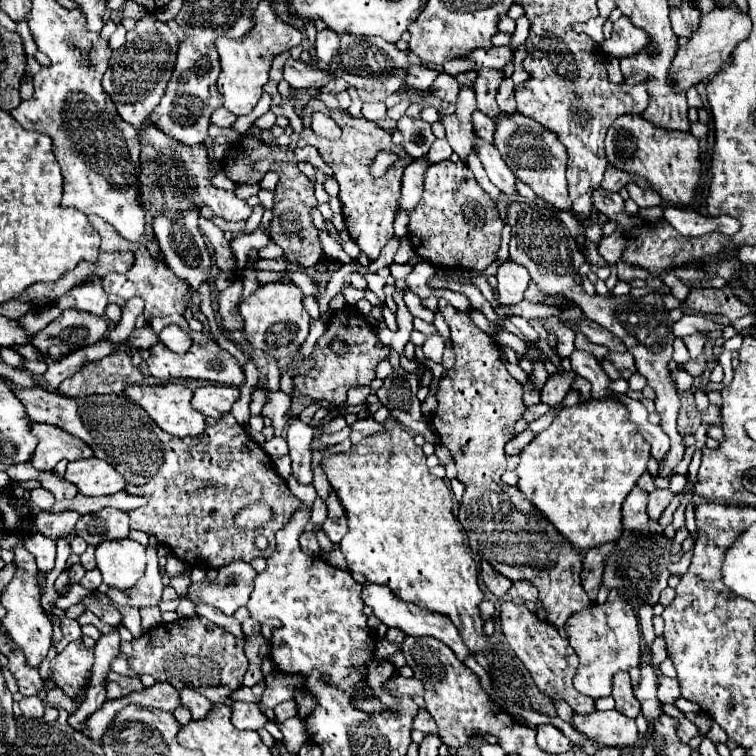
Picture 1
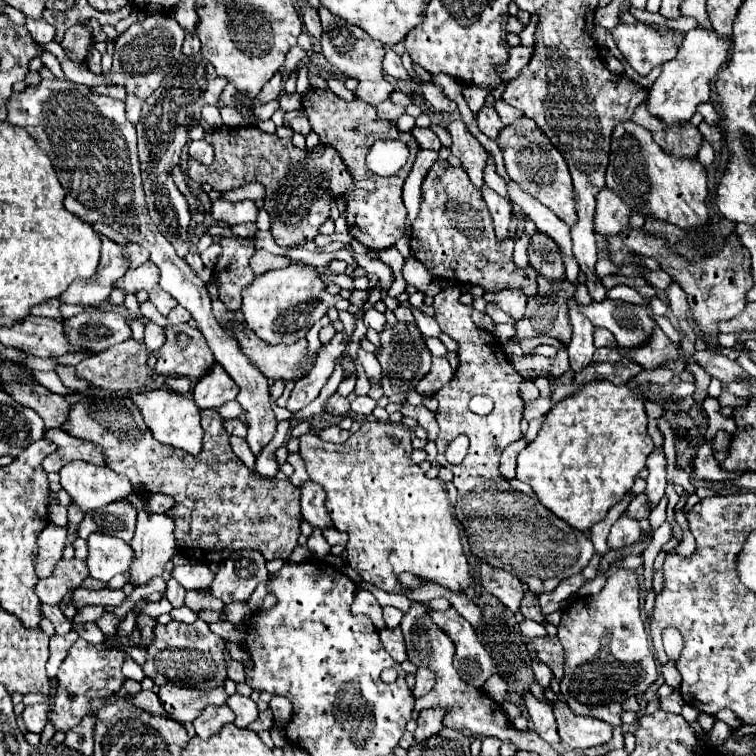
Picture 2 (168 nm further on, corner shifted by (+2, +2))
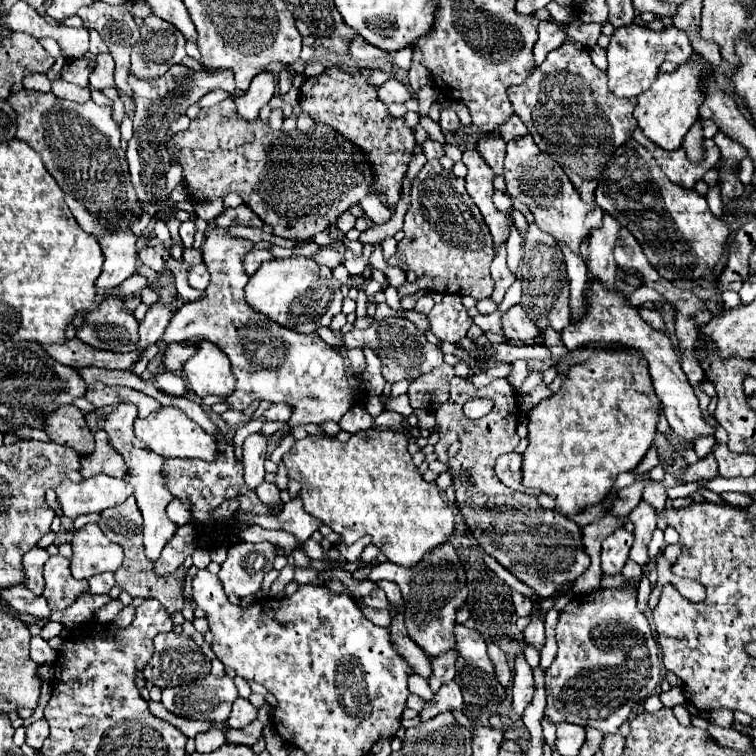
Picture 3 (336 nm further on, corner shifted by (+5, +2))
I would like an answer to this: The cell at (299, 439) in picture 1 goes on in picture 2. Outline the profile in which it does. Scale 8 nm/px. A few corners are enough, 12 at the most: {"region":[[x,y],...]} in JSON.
{"region":[[313,481],[301,487],[301,515],[319,531],[333,527]]}

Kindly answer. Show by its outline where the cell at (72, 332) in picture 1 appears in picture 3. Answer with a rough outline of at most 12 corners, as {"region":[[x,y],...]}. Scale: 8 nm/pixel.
{"region":[[120,297],[84,315],[76,337],[96,349],[134,351],[138,323]]}

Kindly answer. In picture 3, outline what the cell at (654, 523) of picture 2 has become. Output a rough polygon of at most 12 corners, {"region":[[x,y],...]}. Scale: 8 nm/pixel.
{"region":[[624,585],[574,595],[556,625],[546,717],[616,733],[662,665]]}

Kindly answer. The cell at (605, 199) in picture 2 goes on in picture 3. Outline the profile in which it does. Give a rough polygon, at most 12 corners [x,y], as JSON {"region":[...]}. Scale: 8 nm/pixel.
{"region":[[604,213],[590,233],[588,275],[614,287],[620,223]]}

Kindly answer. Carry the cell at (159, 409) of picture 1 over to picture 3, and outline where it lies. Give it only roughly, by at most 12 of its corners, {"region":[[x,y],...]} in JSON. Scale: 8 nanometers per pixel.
{"region":[[178,407],[134,421],[138,445],[212,461],[216,437]]}

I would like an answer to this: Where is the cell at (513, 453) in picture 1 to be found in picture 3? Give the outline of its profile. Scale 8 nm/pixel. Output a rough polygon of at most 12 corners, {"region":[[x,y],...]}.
{"region":[[520,453],[496,459],[494,471],[504,485],[520,489]]}

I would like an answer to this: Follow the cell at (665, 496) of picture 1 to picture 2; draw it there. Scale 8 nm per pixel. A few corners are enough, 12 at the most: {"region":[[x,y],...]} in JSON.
{"region":[[643,493],[633,497],[623,515],[647,519],[649,503]]}

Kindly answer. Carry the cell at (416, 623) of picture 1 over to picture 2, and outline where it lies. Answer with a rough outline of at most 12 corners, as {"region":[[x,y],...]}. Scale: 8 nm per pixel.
{"region":[[451,607],[431,611],[453,639],[455,667],[481,689],[497,673],[475,629]]}

